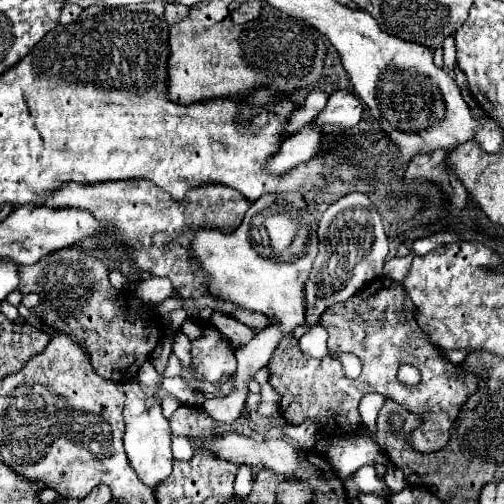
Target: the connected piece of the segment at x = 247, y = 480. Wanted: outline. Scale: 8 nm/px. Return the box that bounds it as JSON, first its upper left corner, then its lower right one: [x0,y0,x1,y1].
[235,465,251,499]

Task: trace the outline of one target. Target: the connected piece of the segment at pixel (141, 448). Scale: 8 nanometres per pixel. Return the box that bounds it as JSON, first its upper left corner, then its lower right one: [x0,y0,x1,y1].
[125,393,173,487]

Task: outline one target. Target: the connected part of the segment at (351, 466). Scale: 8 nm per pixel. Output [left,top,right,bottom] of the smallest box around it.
[329,435,385,475]

